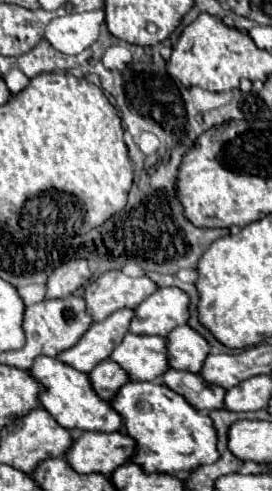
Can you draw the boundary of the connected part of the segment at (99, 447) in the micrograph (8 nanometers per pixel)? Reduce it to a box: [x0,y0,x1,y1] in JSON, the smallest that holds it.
[64,431,134,475]

